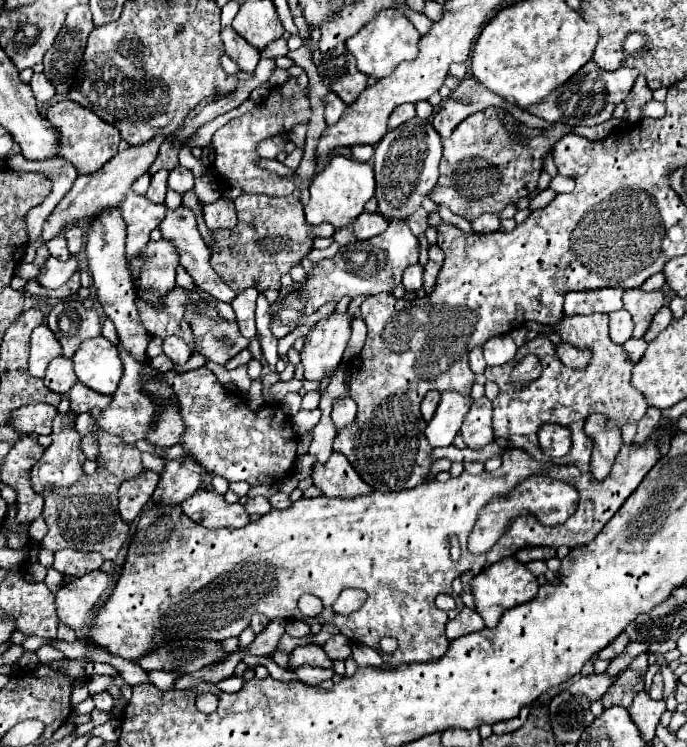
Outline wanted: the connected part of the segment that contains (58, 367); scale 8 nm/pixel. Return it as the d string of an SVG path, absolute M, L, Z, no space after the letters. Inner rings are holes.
M63 356L55 358L55 360L49 364L43 382L45 382L45 386L47 386L49 390L59 392L59 394L65 394L65 392L77 382L75 372L73 372L73 362L67 360L67 358L63 358Z

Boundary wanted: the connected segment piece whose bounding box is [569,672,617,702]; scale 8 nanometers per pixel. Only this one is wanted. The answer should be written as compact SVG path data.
M589 674L589 676L583 676L583 678L579 678L577 682L573 682L571 684L571 688L569 688L569 692L571 694L577 694L577 692L581 692L581 694L585 694L591 702L595 702L595 700L599 700L609 688L611 688L611 684L617 680L617 676L615 678L609 678L609 674Z

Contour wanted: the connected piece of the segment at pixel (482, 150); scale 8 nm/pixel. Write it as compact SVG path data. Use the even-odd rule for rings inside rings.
M487 108L465 118L455 132L443 140L441 176L429 198L445 204L453 214L473 220L481 214L499 214L507 204L529 196L537 188L543 158L555 144L553 134L519 136L517 120L505 108Z

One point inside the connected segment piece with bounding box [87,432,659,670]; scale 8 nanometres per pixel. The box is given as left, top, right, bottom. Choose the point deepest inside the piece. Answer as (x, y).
(178, 581)

